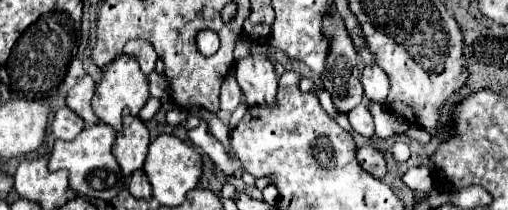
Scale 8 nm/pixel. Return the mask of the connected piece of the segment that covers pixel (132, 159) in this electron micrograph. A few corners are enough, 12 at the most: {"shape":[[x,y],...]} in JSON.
{"shape":[[124,111],[112,153],[124,177],[144,165],[148,127]]}

